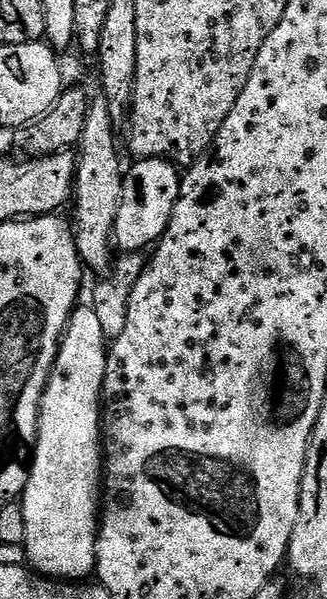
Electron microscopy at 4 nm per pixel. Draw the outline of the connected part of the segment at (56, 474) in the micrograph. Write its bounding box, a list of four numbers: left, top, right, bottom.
[20,305,108,581]

